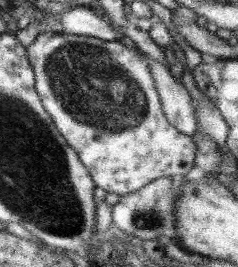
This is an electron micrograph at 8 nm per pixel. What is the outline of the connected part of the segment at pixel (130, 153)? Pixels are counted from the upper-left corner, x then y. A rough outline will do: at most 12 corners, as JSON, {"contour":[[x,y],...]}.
{"contour":[[38,34],[34,89],[97,188],[192,173],[147,61]]}

